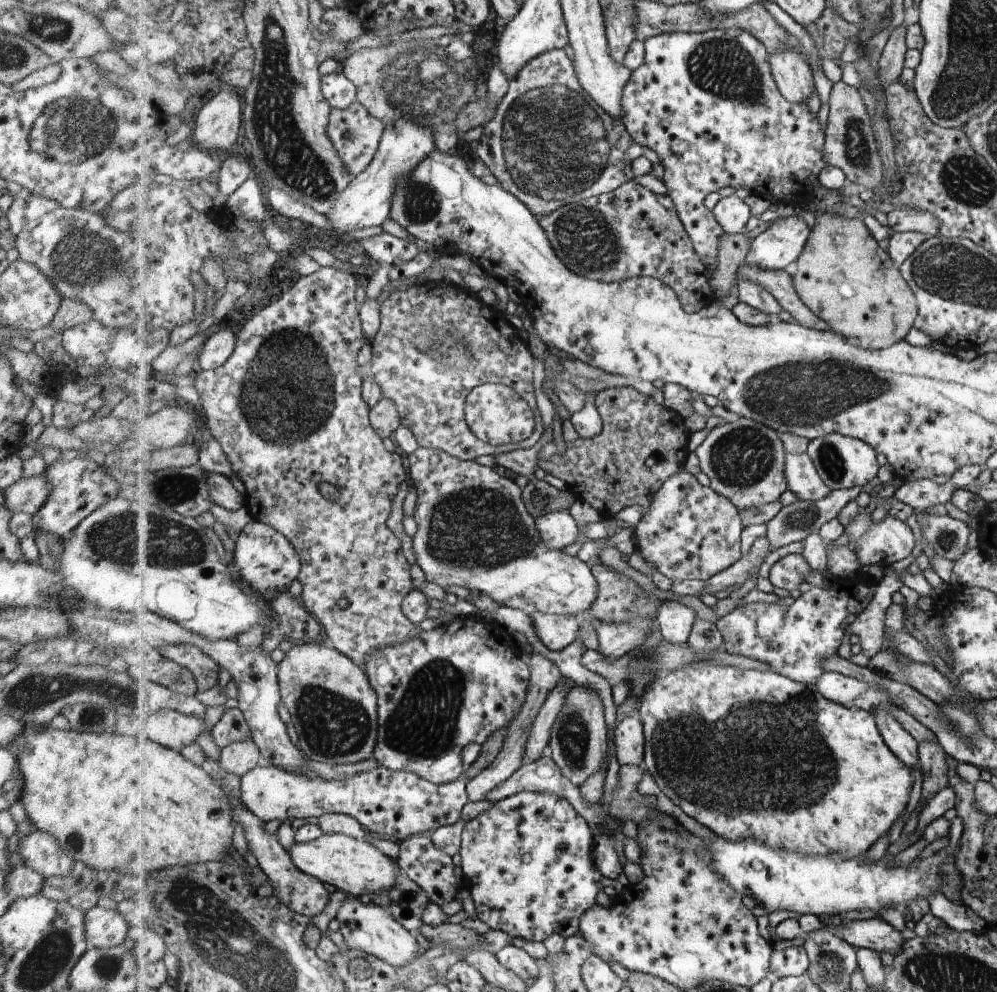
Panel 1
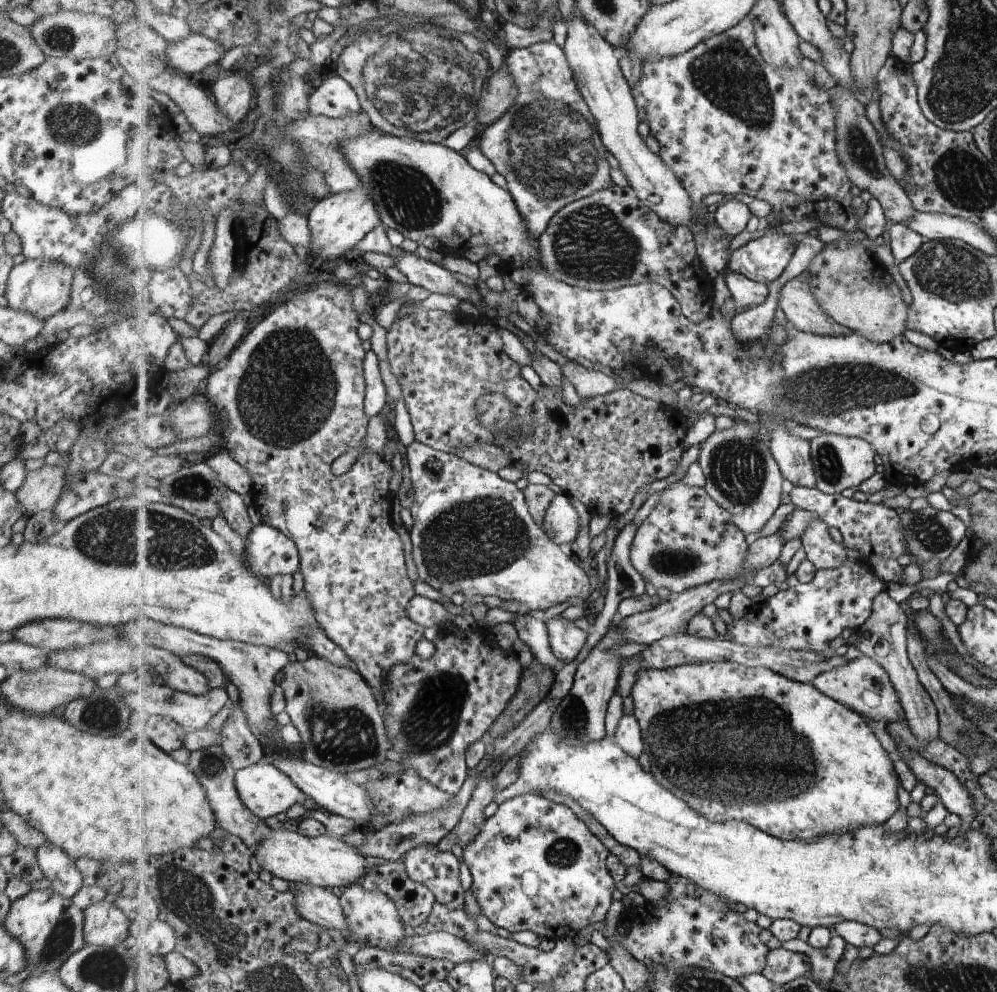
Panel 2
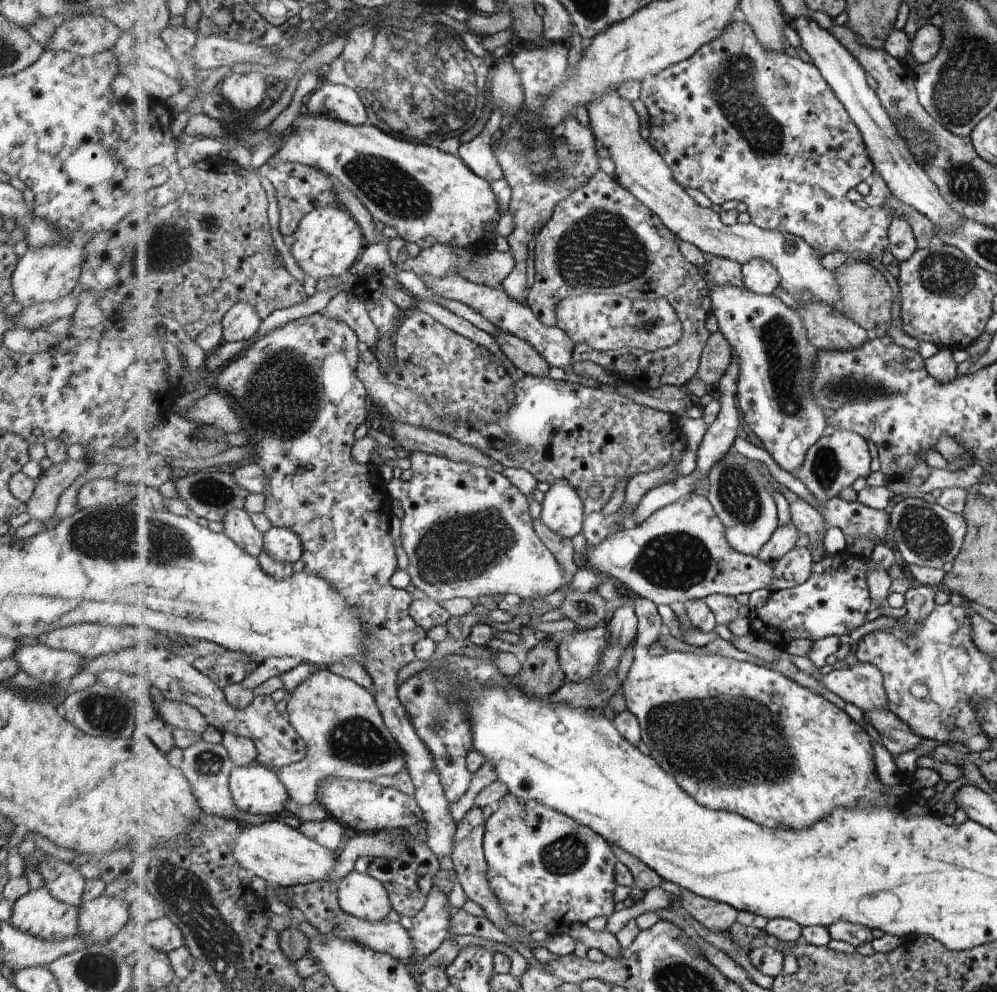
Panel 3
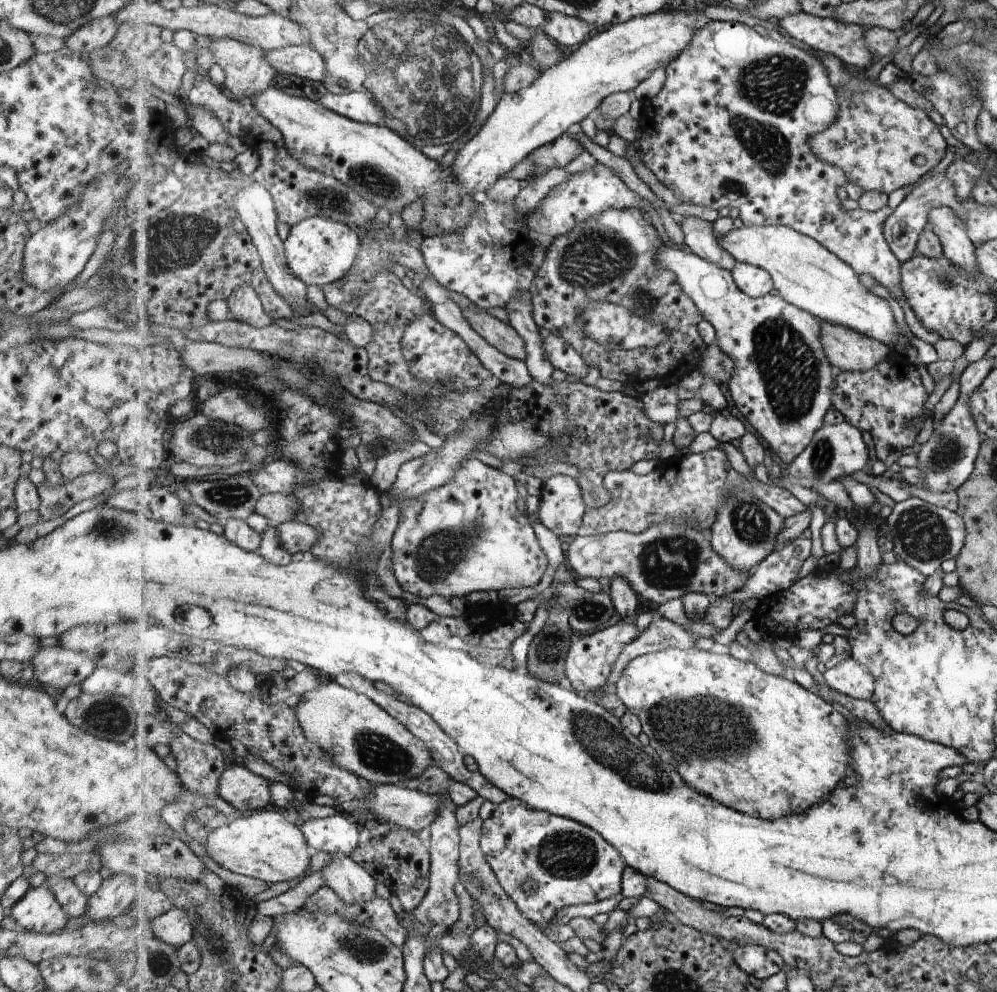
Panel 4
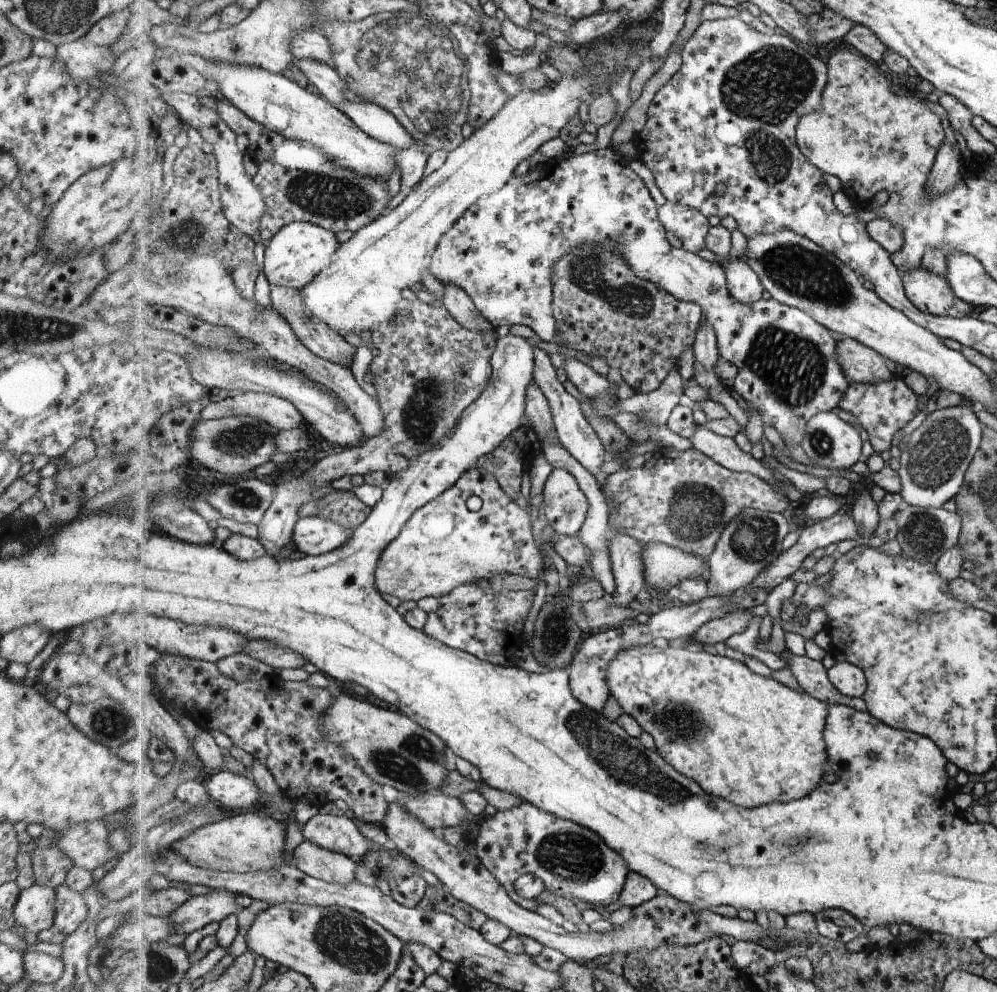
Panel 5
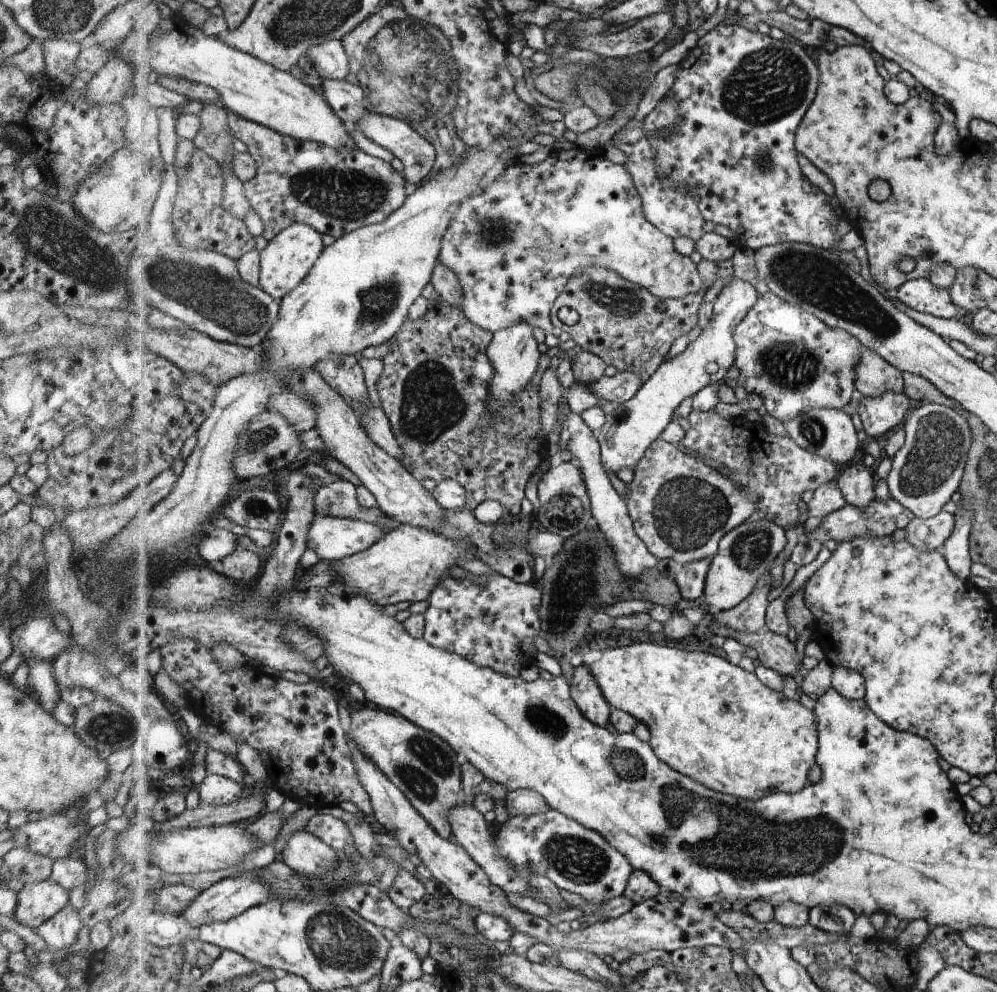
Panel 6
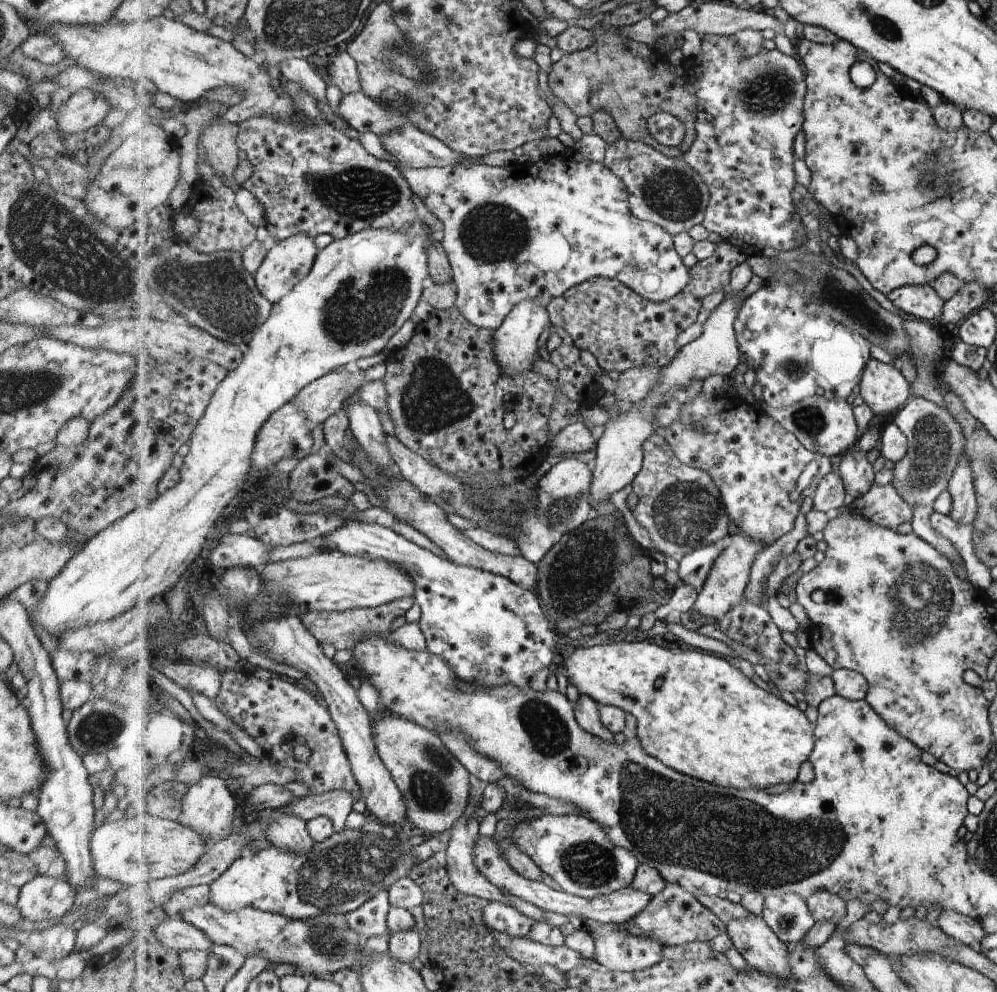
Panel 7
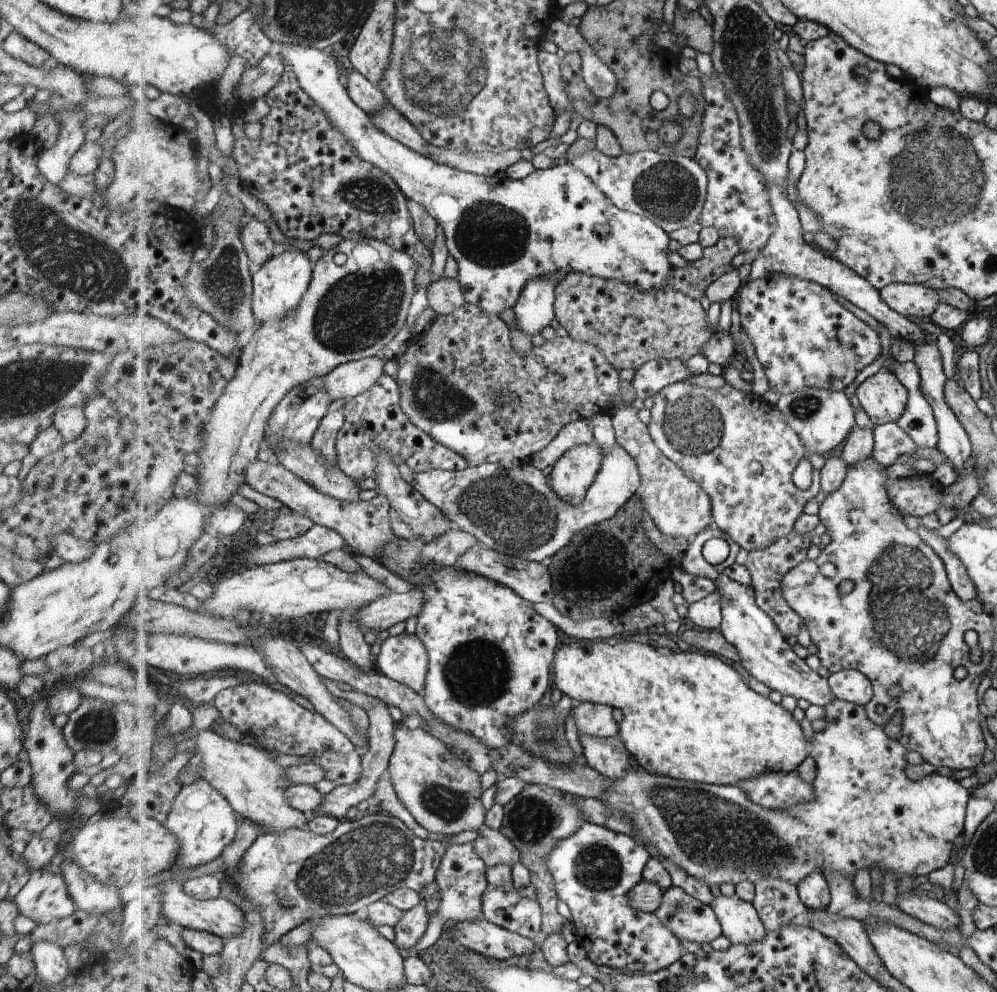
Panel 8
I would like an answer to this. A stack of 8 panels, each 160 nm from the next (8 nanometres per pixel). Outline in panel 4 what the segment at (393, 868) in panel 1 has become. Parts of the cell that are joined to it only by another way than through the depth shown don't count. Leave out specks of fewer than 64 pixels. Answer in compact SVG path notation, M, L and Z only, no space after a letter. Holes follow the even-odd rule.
M276 807L246 813L207 836L207 856L225 869L265 881L268 885L305 878L314 853L304 832L287 822Z

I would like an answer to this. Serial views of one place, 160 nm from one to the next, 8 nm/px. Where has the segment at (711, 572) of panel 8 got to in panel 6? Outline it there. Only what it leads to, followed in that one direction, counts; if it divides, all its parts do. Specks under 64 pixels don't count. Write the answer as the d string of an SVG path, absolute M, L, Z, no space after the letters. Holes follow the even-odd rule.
M714 557L684 565L675 577L681 601L697 600L705 594L706 578Z

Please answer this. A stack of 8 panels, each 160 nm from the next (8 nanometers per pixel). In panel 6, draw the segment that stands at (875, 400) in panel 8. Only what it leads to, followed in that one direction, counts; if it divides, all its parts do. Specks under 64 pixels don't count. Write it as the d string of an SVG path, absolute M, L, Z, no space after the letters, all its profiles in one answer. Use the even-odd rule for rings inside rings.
M863 345L856 364L856 388L864 396L872 397L881 396L887 391L903 392L903 371Z

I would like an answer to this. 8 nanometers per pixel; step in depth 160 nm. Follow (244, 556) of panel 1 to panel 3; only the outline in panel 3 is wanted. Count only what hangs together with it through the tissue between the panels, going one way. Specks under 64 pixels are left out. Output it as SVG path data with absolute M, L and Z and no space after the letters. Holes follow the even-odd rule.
M272 526L264 534L263 551L270 554L275 561L295 564L302 560L304 553L300 536L289 527Z

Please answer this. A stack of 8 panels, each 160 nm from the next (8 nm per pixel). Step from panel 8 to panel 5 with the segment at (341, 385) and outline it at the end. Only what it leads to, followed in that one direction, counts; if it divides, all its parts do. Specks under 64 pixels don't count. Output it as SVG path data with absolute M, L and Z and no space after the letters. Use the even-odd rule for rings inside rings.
M242 392L219 403L206 402L202 420L223 417L253 417L268 422L279 430L304 427L303 413L290 401L267 393Z

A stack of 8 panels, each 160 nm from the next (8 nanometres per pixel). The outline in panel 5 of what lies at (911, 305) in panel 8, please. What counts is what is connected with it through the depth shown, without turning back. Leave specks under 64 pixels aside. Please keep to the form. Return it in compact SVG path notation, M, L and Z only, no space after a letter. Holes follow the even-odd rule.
M917 267L903 276L904 285L912 304L922 311L942 317L966 317L976 315L978 309L969 301L955 294L947 276Z

